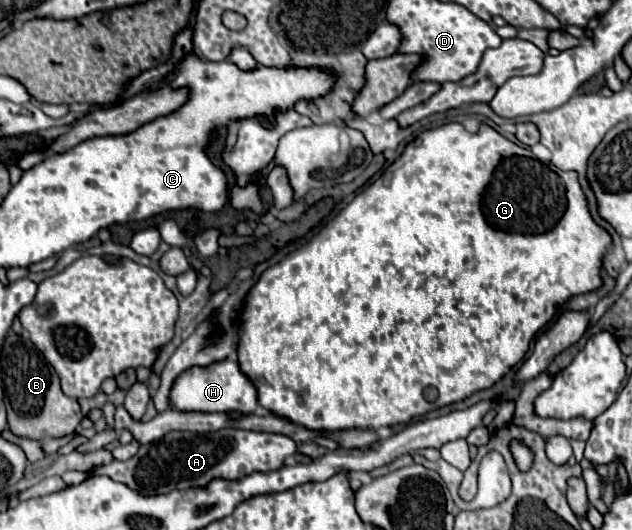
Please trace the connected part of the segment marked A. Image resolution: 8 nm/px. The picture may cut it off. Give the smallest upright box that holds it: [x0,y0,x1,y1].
[62,429,296,495]

